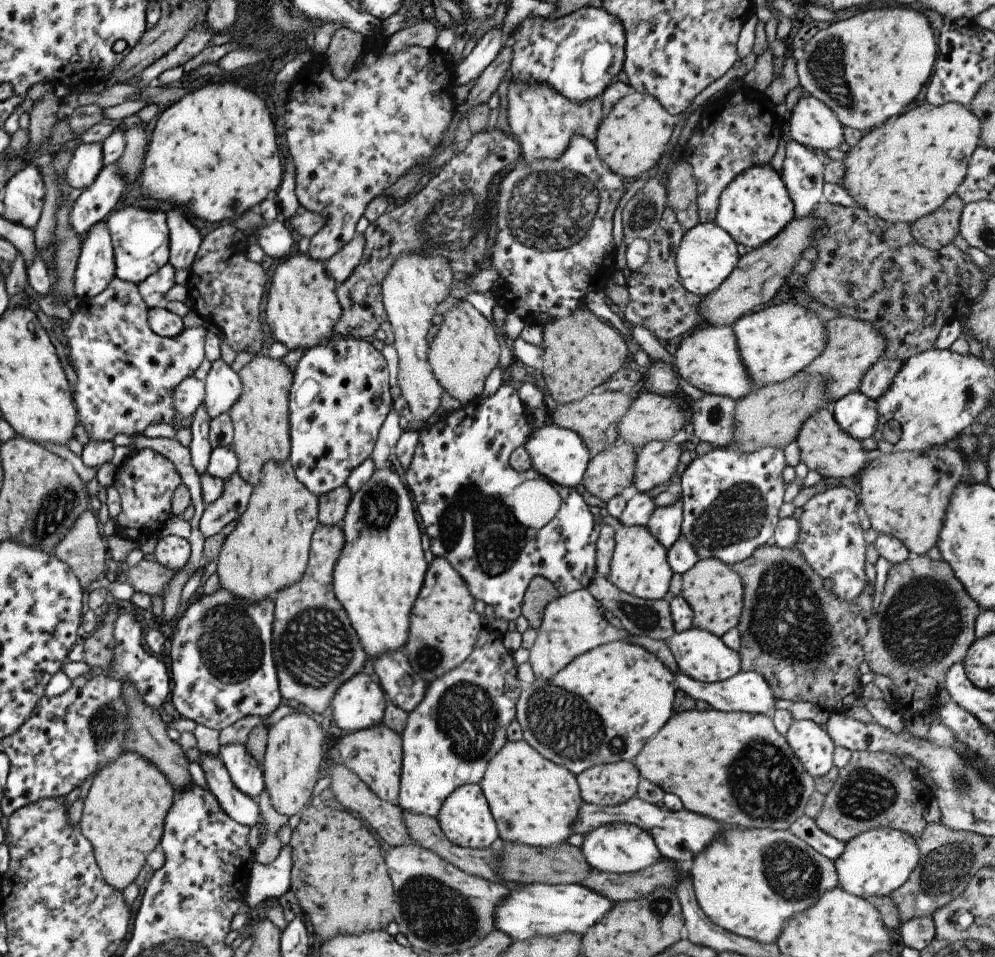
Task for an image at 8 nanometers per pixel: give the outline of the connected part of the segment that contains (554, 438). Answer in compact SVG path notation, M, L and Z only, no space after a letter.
M546 421L543 426L533 429L524 440L523 446L530 458L530 467L554 485L577 488L582 481L587 461L591 457L576 432L558 427Z

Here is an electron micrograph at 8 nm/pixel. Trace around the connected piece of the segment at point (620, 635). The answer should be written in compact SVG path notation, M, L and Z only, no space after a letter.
M579 589L552 600L543 609L536 637L529 648L528 663L534 676L551 678L560 668L569 664L576 656L595 648L597 645L613 641L628 641L631 636L625 629L613 627L603 617L603 608L589 594L587 589Z

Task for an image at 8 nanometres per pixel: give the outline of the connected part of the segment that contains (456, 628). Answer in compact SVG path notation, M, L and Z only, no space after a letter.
M441 557L427 564L422 587L409 611L407 640L402 646L411 670L427 684L470 655L477 633L483 627L473 609L474 598L459 573Z

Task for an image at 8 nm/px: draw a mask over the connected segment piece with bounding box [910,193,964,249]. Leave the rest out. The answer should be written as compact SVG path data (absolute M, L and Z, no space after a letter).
M955 193L950 194L931 214L910 224L910 235L928 249L940 249L951 243L958 233L958 220L963 205Z

